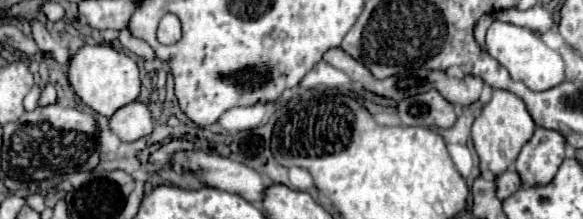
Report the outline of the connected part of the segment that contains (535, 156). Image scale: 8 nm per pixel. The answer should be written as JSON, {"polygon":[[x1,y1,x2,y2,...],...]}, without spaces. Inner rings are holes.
{"polygon":[[536,128,534,136,516,158,516,172,524,178,524,186,544,186,554,176,564,160,566,140,554,130]]}

